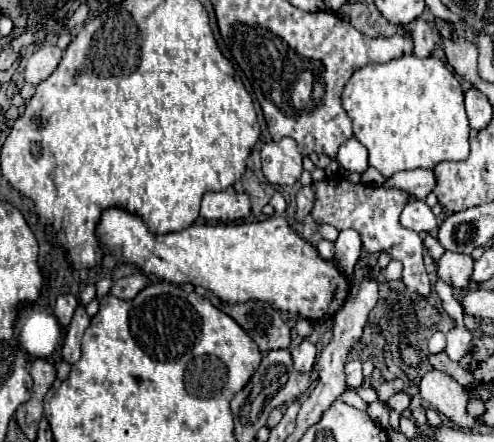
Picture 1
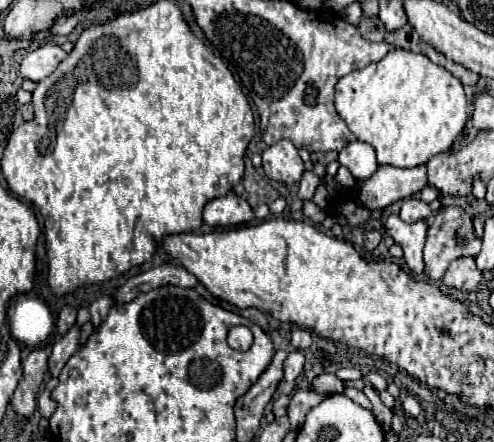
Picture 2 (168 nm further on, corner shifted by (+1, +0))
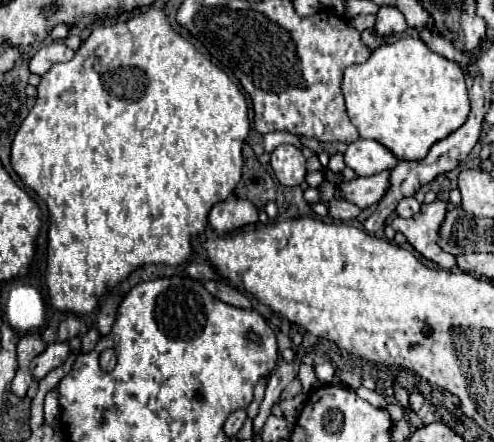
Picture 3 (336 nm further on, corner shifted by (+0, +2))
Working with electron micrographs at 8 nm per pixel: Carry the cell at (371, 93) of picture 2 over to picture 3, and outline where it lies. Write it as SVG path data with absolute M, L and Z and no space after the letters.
M416 37L384 43L364 63L346 67L342 93L360 137L382 143L398 159L424 159L436 141L464 125L470 111L460 65L434 53Z

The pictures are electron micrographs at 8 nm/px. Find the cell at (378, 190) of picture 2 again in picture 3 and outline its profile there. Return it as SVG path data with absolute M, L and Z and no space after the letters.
M388 171L370 177L356 177L350 181L342 181L338 187L346 201L358 205L360 209L366 209L376 205L382 199L384 191L388 189Z

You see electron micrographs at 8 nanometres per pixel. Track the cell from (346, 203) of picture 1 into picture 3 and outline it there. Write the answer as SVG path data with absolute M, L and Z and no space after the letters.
M436 199L434 203L424 203L422 209L408 219L396 217L392 227L408 239L408 243L422 253L426 259L434 261L438 267L446 271L456 271L456 257L440 249L440 227L448 213L448 201Z

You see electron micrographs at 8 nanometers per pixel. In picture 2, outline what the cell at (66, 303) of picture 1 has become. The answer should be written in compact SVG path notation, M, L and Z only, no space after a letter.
M65 305L61 311L59 311L59 317L57 317L57 333L63 335L67 333L67 329L71 325L75 325L75 315L77 315L77 309L71 307L71 305Z

